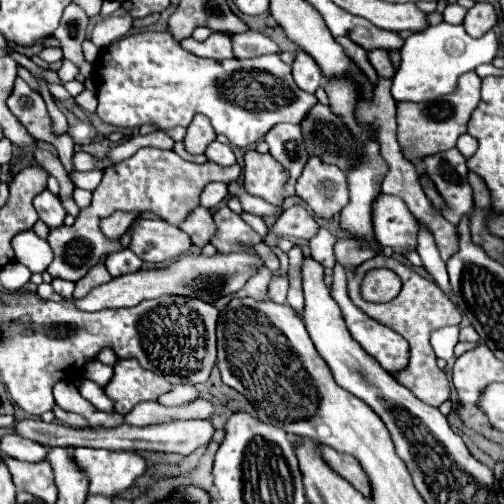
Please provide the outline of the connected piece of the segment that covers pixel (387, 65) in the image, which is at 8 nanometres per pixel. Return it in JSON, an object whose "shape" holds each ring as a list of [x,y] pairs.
{"shape":[[[381,48],[369,50],[369,62],[371,62],[371,66],[375,68],[375,72],[377,72],[379,76],[393,76],[393,74],[395,74],[387,52],[381,50]]]}

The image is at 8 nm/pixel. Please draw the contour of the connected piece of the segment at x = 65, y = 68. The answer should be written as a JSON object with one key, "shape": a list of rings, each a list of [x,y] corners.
{"shape":[[[65,58],[61,60],[61,68],[57,70],[59,78],[65,80],[65,82],[67,82],[67,80],[73,80],[73,78],[77,76],[77,72],[79,72],[79,70],[77,70],[73,64],[69,64],[69,60],[65,60]]]}

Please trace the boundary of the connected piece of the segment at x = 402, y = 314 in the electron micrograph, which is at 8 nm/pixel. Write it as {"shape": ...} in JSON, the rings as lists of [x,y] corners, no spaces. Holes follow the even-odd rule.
{"shape":[[[377,254],[374,258],[359,265],[359,268],[357,268],[355,272],[351,272],[351,274],[349,274],[349,280],[347,280],[347,290],[349,290],[349,298],[353,300],[353,304],[355,304],[357,308],[361,308],[369,318],[373,318],[373,320],[377,320],[377,322],[381,322],[381,324],[391,326],[391,330],[395,330],[397,334],[401,334],[403,338],[409,340],[409,354],[411,354],[411,356],[409,356],[409,364],[407,364],[403,370],[399,370],[399,372],[393,374],[395,380],[397,380],[399,384],[403,384],[405,388],[409,388],[419,400],[427,402],[429,406],[439,406],[441,402],[445,402],[445,400],[451,396],[451,394],[449,394],[449,380],[447,380],[445,372],[439,370],[437,364],[435,364],[437,356],[435,356],[435,352],[433,352],[433,348],[431,348],[429,338],[431,338],[431,332],[433,332],[433,330],[439,330],[439,328],[443,328],[443,326],[459,324],[459,322],[461,322],[461,312],[459,312],[459,308],[441,292],[441,288],[439,288],[435,282],[423,278],[423,276],[417,274],[411,266],[405,266],[405,264],[401,264],[399,260],[387,258],[387,256],[383,256],[383,254]],[[377,266],[379,266],[379,268],[391,268],[391,270],[399,272],[399,276],[401,276],[401,280],[403,280],[403,290],[395,296],[395,300],[385,302],[385,304],[371,304],[371,302],[365,302],[365,300],[359,296],[359,284],[361,284],[363,274],[365,274],[367,270],[371,270],[371,268],[377,268]]]}

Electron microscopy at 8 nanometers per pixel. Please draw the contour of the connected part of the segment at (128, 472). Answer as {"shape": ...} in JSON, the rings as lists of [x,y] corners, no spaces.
{"shape":[[[75,448],[73,456],[89,476],[89,494],[105,494],[109,498],[129,488],[147,466],[139,452]]]}

